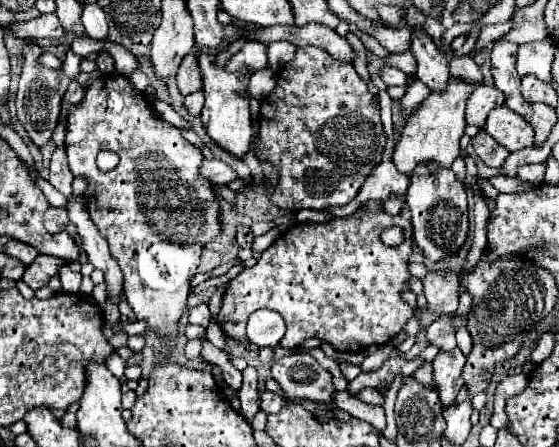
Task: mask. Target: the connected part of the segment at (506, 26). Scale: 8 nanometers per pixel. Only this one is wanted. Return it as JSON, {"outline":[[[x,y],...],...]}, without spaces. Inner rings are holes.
{"outline":[[[511,17],[507,23],[495,23],[495,25],[483,27],[481,33],[479,33],[479,39],[477,39],[477,43],[475,43],[475,53],[481,51],[481,49],[483,49],[485,45],[489,45],[491,41],[495,41],[495,39],[503,37],[505,33],[509,33],[511,27],[513,27],[513,17]]]}

